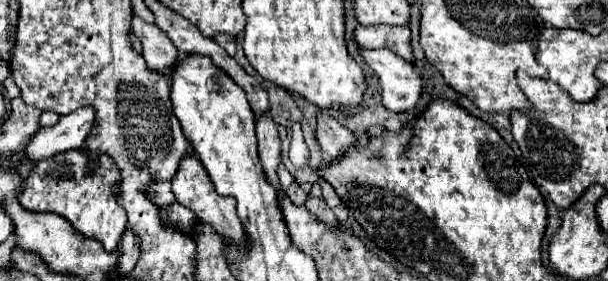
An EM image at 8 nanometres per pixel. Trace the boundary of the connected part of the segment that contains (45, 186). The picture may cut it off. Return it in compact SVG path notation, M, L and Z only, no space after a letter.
M82 149L66 151L34 165L18 201L28 211L52 211L64 215L82 235L98 239L106 249L116 249L126 231L126 213L118 207L112 191L118 177L118 167L108 155L102 155L98 167L90 171L88 155L84 155Z

